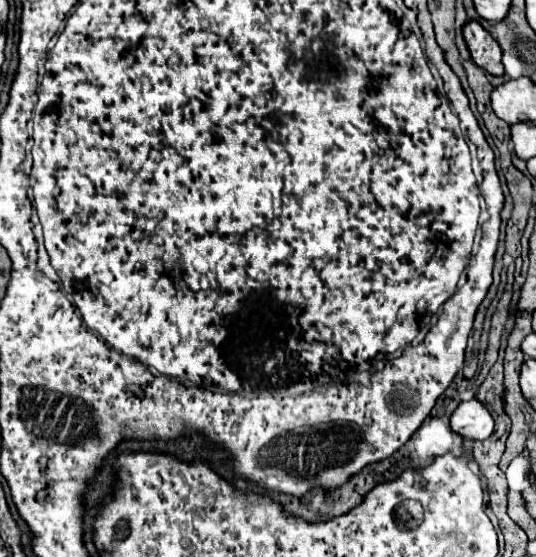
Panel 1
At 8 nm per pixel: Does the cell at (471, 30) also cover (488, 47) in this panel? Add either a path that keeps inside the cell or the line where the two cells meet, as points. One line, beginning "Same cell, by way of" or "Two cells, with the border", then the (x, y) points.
Same cell, by way of (477, 31), (484, 44)

